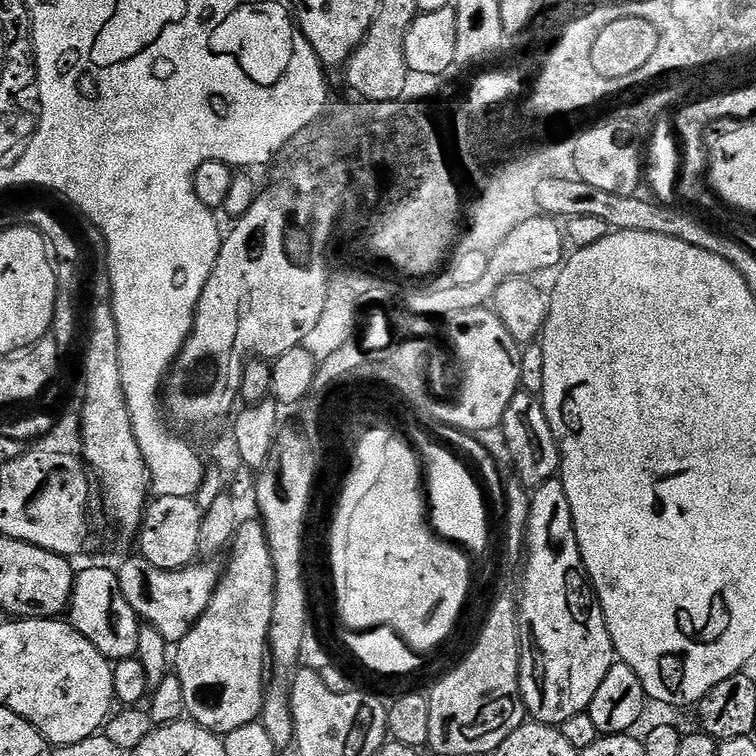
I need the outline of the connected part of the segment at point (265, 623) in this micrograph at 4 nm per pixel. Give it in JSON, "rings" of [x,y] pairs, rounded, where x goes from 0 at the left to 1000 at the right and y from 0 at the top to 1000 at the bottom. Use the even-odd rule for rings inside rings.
{"rings":[[[319,692],[312,700],[312,712],[304,721],[306,730],[302,753],[295,753],[278,802],[272,802],[267,817],[262,817],[262,823],[249,835],[246,844],[241,844],[230,857],[230,893],[241,905],[247,951],[287,971],[300,971],[304,966],[315,966],[315,960],[337,958],[343,954],[352,919],[349,889],[352,894],[354,835],[357,817],[362,812],[365,786],[365,755],[348,693]]]}

